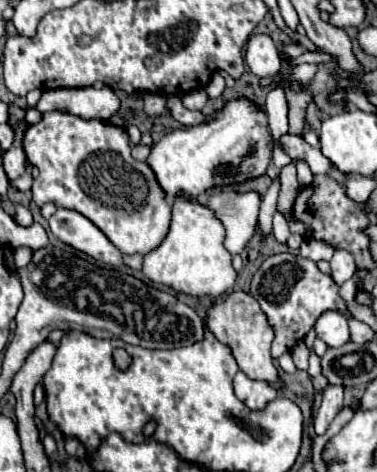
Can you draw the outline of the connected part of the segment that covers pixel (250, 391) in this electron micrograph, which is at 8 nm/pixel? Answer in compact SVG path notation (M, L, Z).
M238 372L234 376L234 392L250 410L262 410L278 396L276 388L266 382L250 380L248 376L244 376L244 372Z

